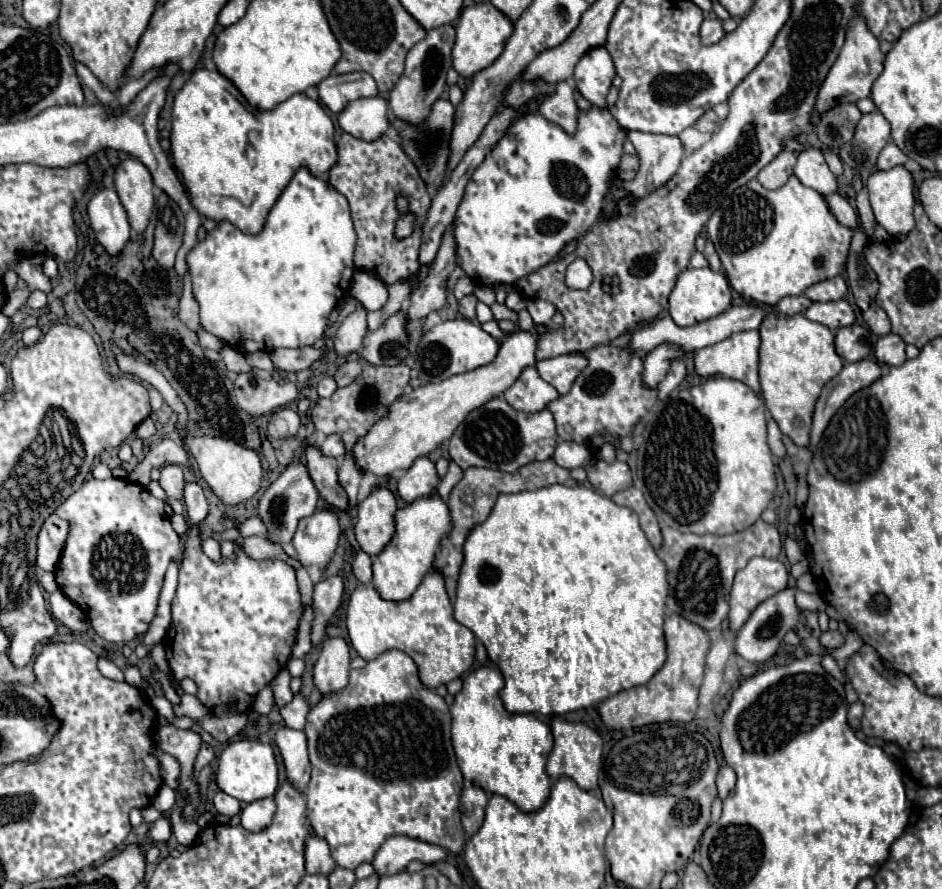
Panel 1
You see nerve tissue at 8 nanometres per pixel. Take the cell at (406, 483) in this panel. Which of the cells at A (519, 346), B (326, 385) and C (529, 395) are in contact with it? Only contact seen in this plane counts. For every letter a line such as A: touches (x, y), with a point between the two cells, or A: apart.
A: touches (413, 462)
B: apart
C: apart

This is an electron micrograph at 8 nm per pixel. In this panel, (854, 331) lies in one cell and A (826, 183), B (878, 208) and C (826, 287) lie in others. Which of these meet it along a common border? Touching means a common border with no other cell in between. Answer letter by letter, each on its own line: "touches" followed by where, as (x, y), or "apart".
A: apart
B: apart
C: apart

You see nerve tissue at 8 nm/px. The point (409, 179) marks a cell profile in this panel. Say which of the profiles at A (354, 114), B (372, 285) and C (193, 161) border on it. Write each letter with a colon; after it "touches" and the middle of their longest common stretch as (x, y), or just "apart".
A: touches (362, 139)
B: touches (373, 273)
C: touches (337, 155)

